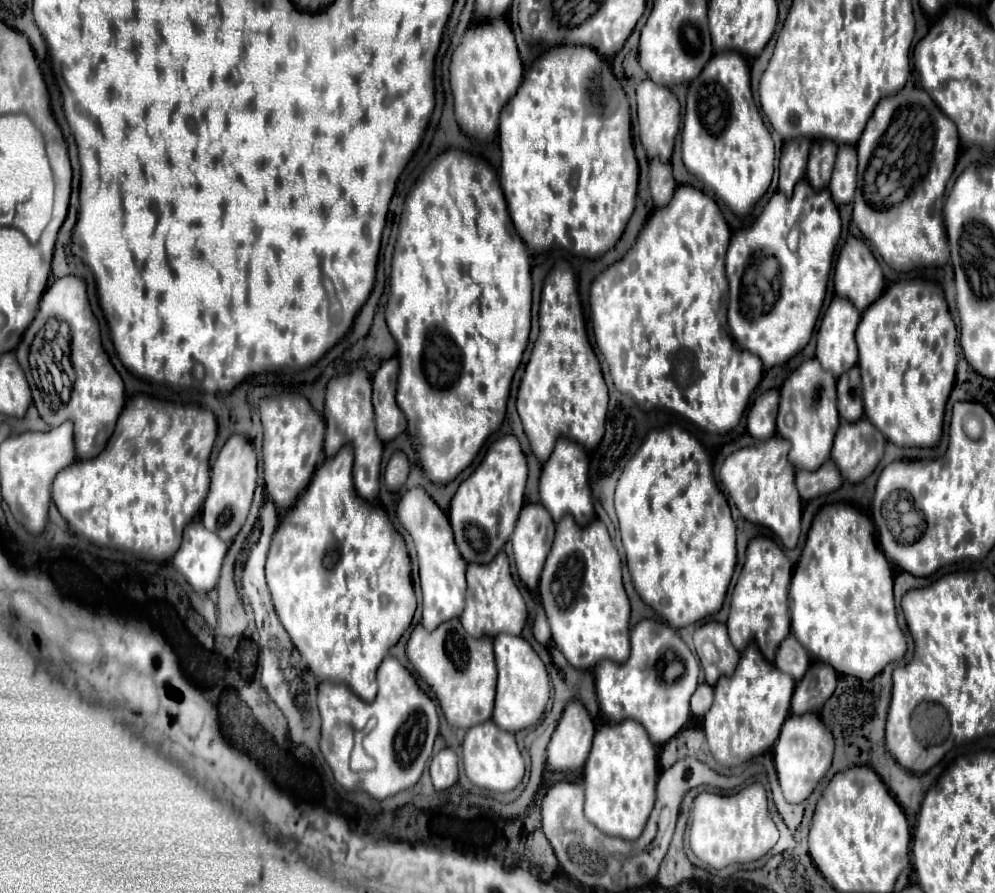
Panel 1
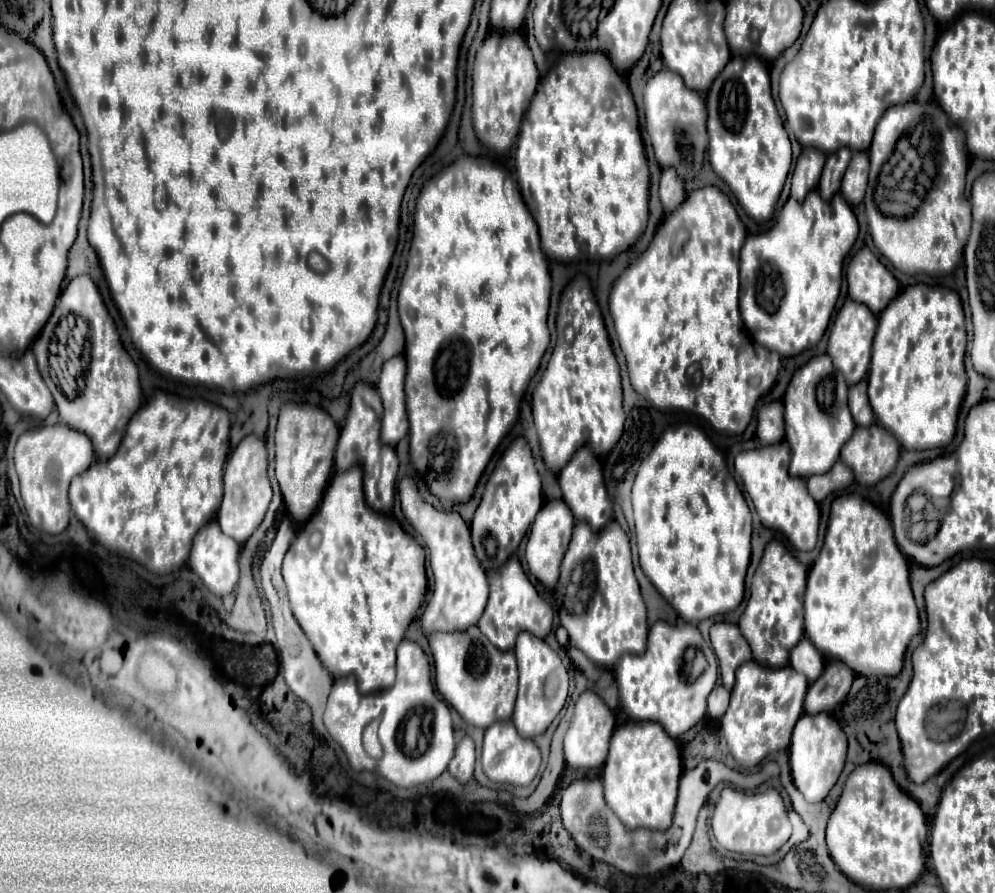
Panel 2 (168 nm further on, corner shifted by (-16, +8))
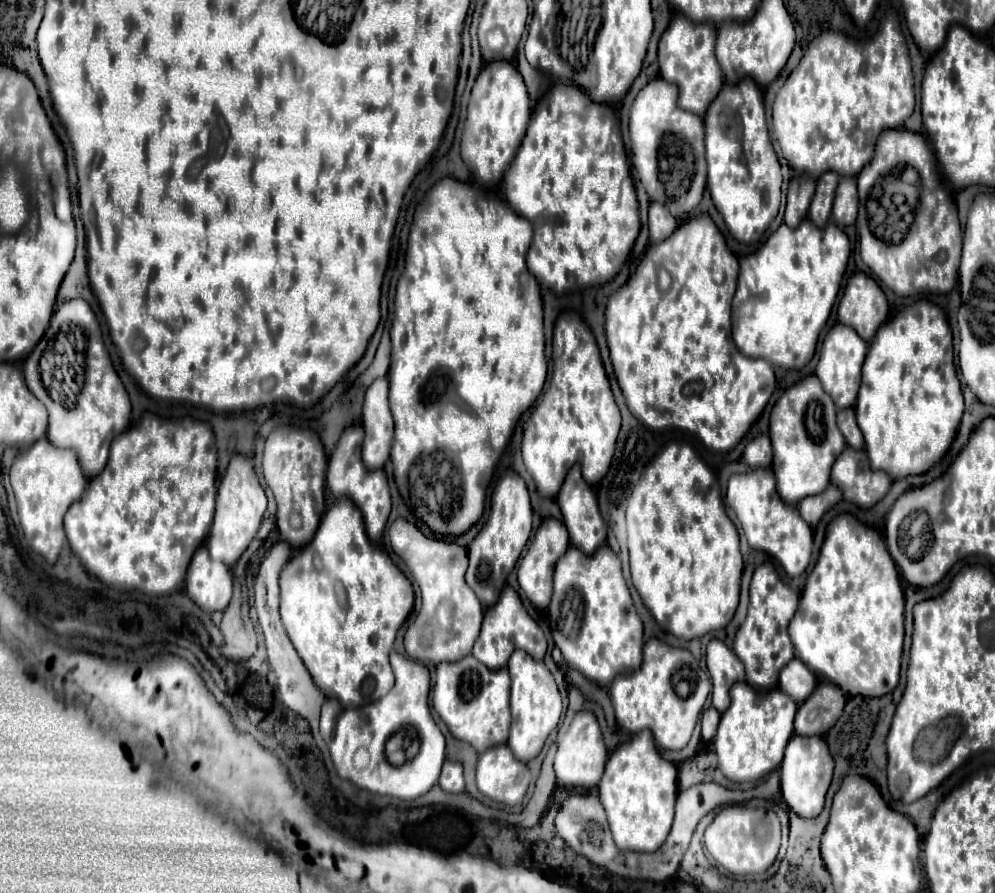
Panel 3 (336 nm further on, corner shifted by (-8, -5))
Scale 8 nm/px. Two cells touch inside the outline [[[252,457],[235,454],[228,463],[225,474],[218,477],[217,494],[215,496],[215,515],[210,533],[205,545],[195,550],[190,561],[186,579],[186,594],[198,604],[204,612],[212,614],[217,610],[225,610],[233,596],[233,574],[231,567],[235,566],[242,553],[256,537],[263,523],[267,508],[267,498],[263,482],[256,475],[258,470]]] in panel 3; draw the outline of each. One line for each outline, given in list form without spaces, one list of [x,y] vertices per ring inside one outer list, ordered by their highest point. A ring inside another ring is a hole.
[[[235,454],[228,463],[225,474],[218,477],[217,494],[215,496],[215,515],[210,533],[205,545],[208,547],[210,558],[233,567],[242,553],[256,537],[260,525],[263,523],[267,508],[267,498],[263,489],[263,482],[256,475],[258,470],[252,457]]]
[[[202,545],[195,550],[190,561],[186,579],[186,594],[204,612],[212,614],[225,610],[233,596],[233,574],[231,567],[212,559],[208,547]]]

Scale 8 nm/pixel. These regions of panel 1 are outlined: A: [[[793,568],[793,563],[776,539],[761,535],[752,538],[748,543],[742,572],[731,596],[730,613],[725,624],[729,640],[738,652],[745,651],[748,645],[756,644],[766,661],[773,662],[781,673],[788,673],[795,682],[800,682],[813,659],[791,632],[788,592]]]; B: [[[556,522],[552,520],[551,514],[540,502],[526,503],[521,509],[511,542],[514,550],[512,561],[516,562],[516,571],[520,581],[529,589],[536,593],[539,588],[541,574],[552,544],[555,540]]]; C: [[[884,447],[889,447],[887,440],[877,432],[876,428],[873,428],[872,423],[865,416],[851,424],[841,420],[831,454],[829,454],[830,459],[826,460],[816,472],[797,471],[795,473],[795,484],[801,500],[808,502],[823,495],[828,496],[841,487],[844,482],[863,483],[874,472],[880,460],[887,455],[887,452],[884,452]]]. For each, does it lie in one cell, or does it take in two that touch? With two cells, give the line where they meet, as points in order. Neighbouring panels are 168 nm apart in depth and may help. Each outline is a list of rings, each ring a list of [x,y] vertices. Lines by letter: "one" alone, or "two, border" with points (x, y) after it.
A: two, border (790, 631), (777, 647), (774, 661)
B: one
C: two, border (830, 458), (838, 470), (844, 481)

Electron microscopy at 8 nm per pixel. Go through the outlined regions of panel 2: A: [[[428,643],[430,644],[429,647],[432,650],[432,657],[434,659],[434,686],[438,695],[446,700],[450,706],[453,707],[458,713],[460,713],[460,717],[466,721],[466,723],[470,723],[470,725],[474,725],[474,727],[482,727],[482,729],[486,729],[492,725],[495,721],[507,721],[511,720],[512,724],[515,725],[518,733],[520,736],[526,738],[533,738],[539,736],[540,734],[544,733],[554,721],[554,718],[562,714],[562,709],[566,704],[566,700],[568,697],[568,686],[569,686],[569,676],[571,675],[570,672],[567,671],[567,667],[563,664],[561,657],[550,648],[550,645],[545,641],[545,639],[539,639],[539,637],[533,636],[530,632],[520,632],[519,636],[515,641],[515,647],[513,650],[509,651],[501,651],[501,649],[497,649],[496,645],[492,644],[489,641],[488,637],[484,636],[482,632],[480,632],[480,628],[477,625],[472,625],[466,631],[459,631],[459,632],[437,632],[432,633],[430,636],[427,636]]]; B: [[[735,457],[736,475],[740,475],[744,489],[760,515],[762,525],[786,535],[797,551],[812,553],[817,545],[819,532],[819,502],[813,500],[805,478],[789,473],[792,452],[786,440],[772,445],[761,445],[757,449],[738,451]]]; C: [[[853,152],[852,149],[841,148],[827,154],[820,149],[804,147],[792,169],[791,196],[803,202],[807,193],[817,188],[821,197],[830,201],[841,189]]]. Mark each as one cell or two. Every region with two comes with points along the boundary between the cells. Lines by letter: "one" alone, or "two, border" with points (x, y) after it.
A: two, border (513, 650), (516, 659), (518, 684), (511, 719)
B: one
C: two, border (827, 154), (816, 185), (817, 187)

